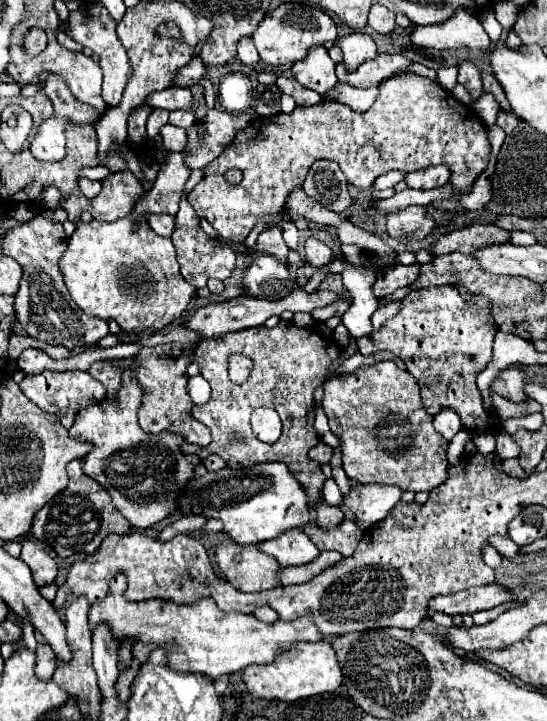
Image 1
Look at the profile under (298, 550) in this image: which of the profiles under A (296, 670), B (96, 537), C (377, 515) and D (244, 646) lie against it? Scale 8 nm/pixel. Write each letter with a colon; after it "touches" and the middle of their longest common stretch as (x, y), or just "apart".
A: apart
B: apart
C: apart
D: apart

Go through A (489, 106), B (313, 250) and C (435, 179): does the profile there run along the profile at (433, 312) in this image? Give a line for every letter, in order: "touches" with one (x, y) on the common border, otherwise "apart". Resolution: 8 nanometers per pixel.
A: apart
B: apart
C: apart

